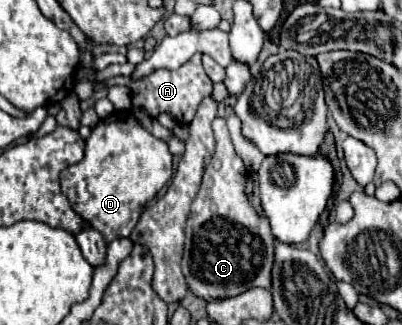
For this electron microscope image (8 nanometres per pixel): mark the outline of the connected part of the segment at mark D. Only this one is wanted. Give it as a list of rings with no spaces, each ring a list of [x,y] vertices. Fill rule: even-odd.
[[[114,111],[92,129],[92,135],[86,141],[84,159],[62,171],[60,187],[64,195],[70,199],[72,209],[94,229],[98,229],[104,235],[106,243],[110,243],[114,239],[130,235],[148,201],[156,197],[156,193],[168,183],[170,177],[172,177],[172,153],[168,151],[168,143],[154,137],[144,127],[140,127],[132,111]]]

